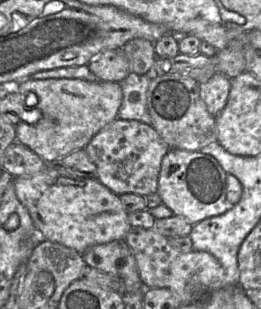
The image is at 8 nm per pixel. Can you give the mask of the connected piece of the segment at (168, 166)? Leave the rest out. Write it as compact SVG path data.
M170 149L161 162L157 192L162 203L174 215L184 217L191 224L196 224L206 218L223 214L233 206L226 197L226 175L220 163L209 154Z

